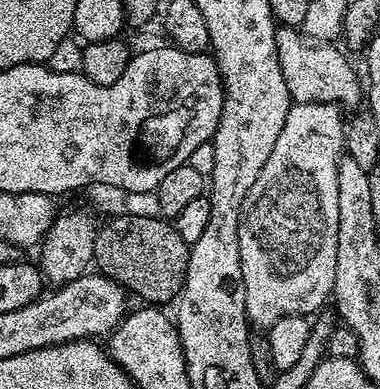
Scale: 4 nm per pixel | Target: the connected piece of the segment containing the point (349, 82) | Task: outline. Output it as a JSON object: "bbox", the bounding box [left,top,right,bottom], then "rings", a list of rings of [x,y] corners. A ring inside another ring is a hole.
{"bbox":[276,26,361,110],"rings":[[[283,26],[276,29],[276,45],[278,62],[282,66],[282,78],[286,78],[286,90],[295,103],[335,104],[344,110],[356,110],[361,107],[361,73],[359,76],[352,69],[351,62],[336,49],[336,46],[328,42],[313,43],[303,31]]]}

